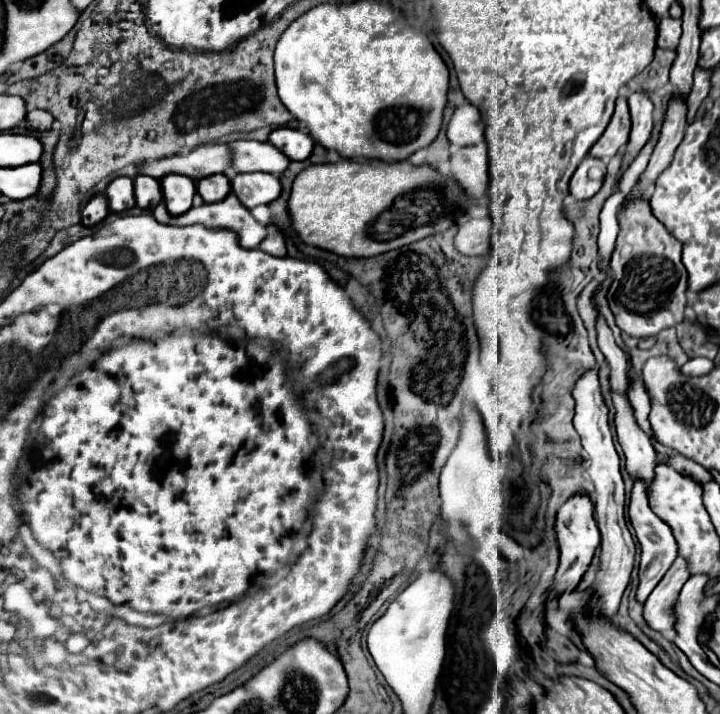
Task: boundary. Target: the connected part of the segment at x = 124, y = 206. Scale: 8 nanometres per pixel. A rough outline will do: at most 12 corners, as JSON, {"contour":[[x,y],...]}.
{"contour":[[115,177],[107,191],[113,213],[135,207],[133,179]]}

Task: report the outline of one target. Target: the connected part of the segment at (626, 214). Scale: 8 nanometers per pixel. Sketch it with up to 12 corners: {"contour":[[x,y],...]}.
{"contour":[[649,201],[617,213],[607,291],[617,327],[649,337],[683,321],[681,243]]}

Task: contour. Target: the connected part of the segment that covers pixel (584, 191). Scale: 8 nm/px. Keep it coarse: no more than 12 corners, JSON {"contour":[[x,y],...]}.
{"contour":[[587,155],[569,181],[577,201],[601,189],[605,163]]}

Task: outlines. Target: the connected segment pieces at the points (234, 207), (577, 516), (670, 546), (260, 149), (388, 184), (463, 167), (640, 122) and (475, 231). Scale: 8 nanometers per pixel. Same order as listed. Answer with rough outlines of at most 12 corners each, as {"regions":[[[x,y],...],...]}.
{"regions":[[[233,191],[223,201],[193,205],[171,215],[161,201],[159,223],[201,223],[231,229],[241,247],[259,247],[267,227],[255,221]],[[585,493],[557,515],[559,567],[545,591],[575,591],[599,547]],[[637,481],[629,519],[641,545],[637,599],[645,601],[678,556],[665,521]],[[233,141],[233,171],[279,177],[289,157],[269,141]],[[409,161],[303,169],[289,197],[301,241],[343,257],[399,247],[371,223],[441,179]],[[487,141],[451,155],[457,183],[475,199],[489,191]],[[645,91],[629,95],[631,137],[625,167],[653,129],[653,101]],[[491,217],[467,221],[455,235],[463,255],[491,251]]]}

